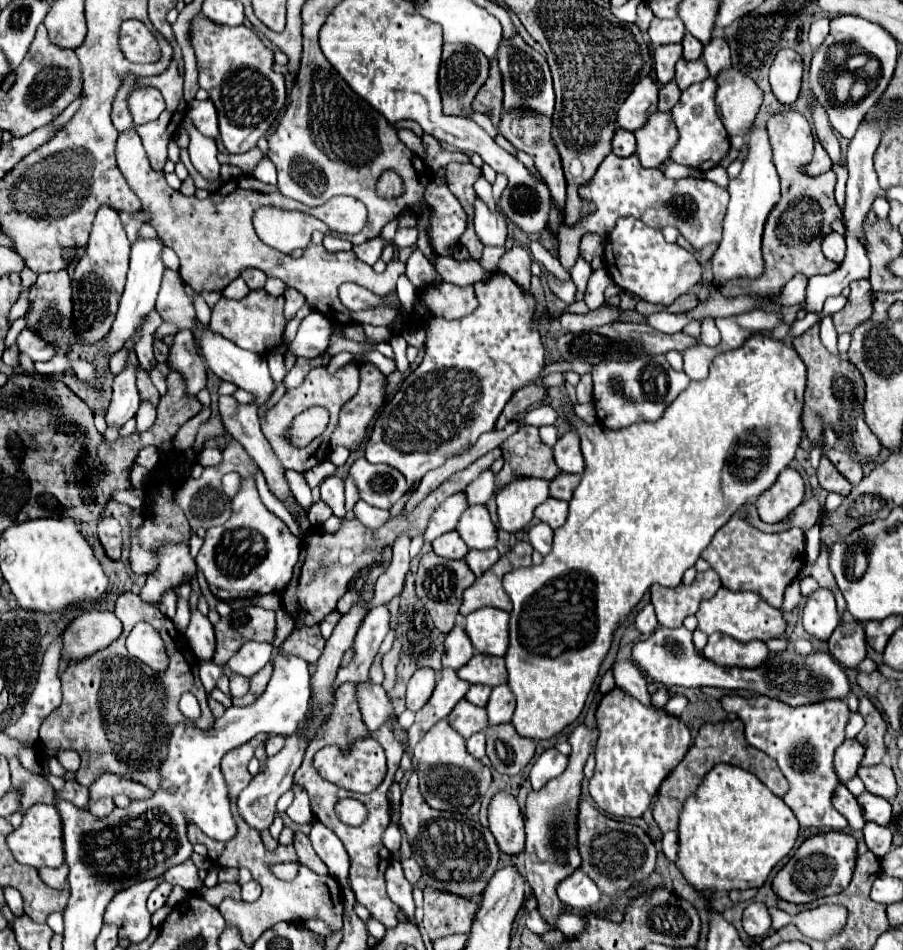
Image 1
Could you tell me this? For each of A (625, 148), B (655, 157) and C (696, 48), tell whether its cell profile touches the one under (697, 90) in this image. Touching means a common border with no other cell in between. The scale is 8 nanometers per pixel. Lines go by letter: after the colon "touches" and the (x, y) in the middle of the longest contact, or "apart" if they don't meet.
A: apart
B: touches (678, 134)
C: apart

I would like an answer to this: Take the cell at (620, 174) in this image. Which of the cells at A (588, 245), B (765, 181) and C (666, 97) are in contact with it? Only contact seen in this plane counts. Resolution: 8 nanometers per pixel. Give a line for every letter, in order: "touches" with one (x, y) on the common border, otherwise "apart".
A: touches (584, 235)
B: touches (724, 215)
C: apart

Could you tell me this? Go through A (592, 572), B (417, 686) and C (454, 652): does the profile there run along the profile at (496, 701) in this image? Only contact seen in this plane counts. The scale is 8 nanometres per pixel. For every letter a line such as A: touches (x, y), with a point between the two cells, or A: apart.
A: touches (514, 700)
B: apart
C: apart

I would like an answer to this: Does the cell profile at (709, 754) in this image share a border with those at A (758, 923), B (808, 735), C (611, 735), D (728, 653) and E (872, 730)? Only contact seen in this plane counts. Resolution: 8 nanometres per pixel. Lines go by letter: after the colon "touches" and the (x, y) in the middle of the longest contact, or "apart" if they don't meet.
A: apart
B: touches (767, 755)
C: touches (675, 766)
D: apart
E: apart

